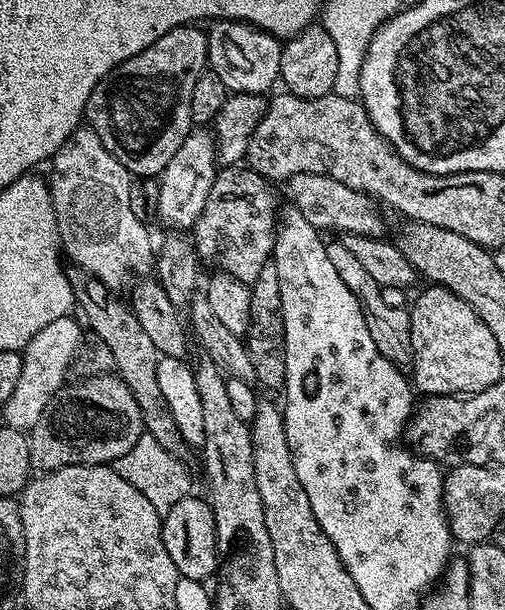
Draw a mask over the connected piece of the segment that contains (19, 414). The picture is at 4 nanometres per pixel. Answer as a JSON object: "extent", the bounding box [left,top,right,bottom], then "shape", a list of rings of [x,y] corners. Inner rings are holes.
{"extent":[2,315,82,434],"shape":[[[67,315],[58,318],[58,322],[50,322],[50,326],[42,326],[42,330],[38,330],[22,349],[22,372],[18,374],[18,384],[14,386],[8,401],[2,405],[3,423],[7,427],[17,428],[25,434],[31,432],[38,418],[42,418],[42,410],[46,410],[50,398],[54,398],[56,391],[64,387],[69,379],[72,359],[82,339],[81,321],[72,319],[71,315]]]}

